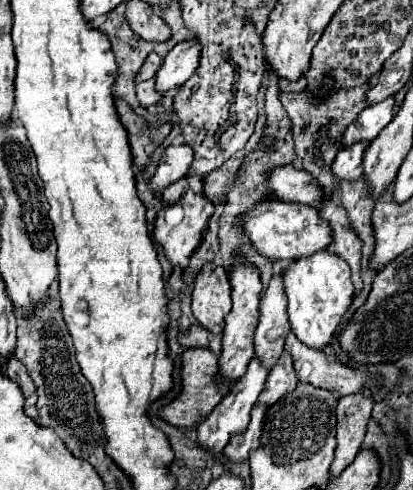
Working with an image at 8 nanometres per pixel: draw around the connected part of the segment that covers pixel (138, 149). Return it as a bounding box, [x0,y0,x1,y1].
[115,97,171,169]

